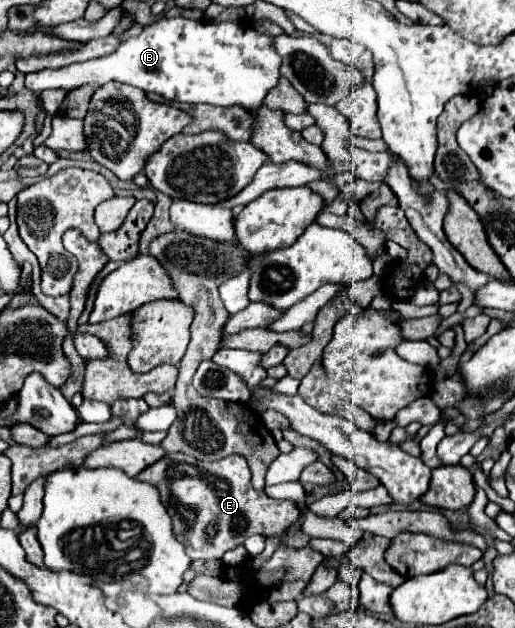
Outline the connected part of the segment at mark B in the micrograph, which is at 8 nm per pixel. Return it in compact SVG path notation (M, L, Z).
M160 17L150 25L144 25L142 33L136 37L124 39L116 51L112 51L106 57L74 63L62 69L44 69L38 73L26 75L26 89L34 93L42 93L46 89L66 89L74 91L84 85L102 87L110 81L126 83L132 87L138 87L142 91L152 91L162 95L168 101L182 101L182 103L208 103L218 107L244 107L248 111L254 111L262 107L264 97L278 85L280 81L280 65L282 57L274 49L274 37L258 33L248 23L210 23L210 21L192 21L186 17Z

